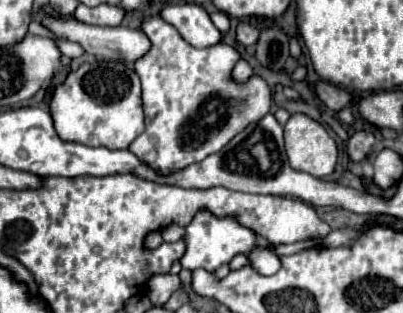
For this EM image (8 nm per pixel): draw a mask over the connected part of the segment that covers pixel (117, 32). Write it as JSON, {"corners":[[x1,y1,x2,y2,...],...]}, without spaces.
{"corners":[[43,16,41,24,53,32,59,40,67,40,67,42,77,42,83,46,83,50,87,54,93,54,97,58,103,58,103,60,123,60,123,62,135,62,137,58,141,58,151,42,149,38,139,32,139,30,133,30,133,28,125,28,125,26,117,26,117,28,103,28,103,26,89,26,89,24,83,24,83,22,77,22,75,18,55,18,55,16]]}

